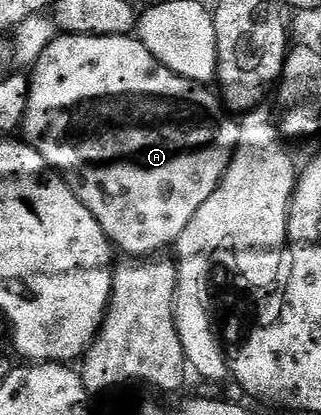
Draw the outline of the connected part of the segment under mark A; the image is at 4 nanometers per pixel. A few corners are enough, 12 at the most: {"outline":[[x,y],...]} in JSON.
{"outline":[[58,35],[20,132],[120,252],[165,251],[239,124],[133,35]]}

